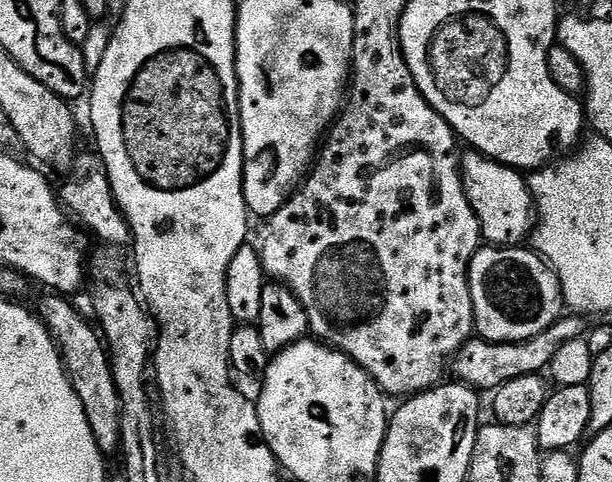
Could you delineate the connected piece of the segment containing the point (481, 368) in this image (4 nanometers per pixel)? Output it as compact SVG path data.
M563 316L544 331L523 342L485 342L483 338L474 336L453 355L452 374L459 383L473 387L478 392L493 392L498 387L508 384L508 380L516 380L516 376L542 374L549 367L552 356L560 350L568 340L583 337L583 319L578 316Z

